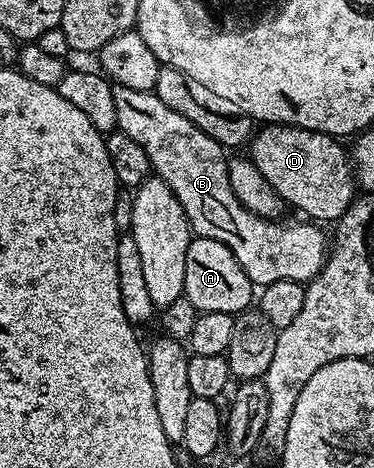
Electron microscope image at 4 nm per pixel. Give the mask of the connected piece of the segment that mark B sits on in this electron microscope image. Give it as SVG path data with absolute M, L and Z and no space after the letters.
M114 84L112 99L116 102L117 131L128 134L148 154L153 175L166 183L184 206L193 235L224 242L256 286L285 280L306 284L326 265L327 233L325 236L314 222L265 220L246 209L232 194L227 153L200 126L188 122L184 114L176 114L172 106L164 106L154 91L128 90L128 86Z

